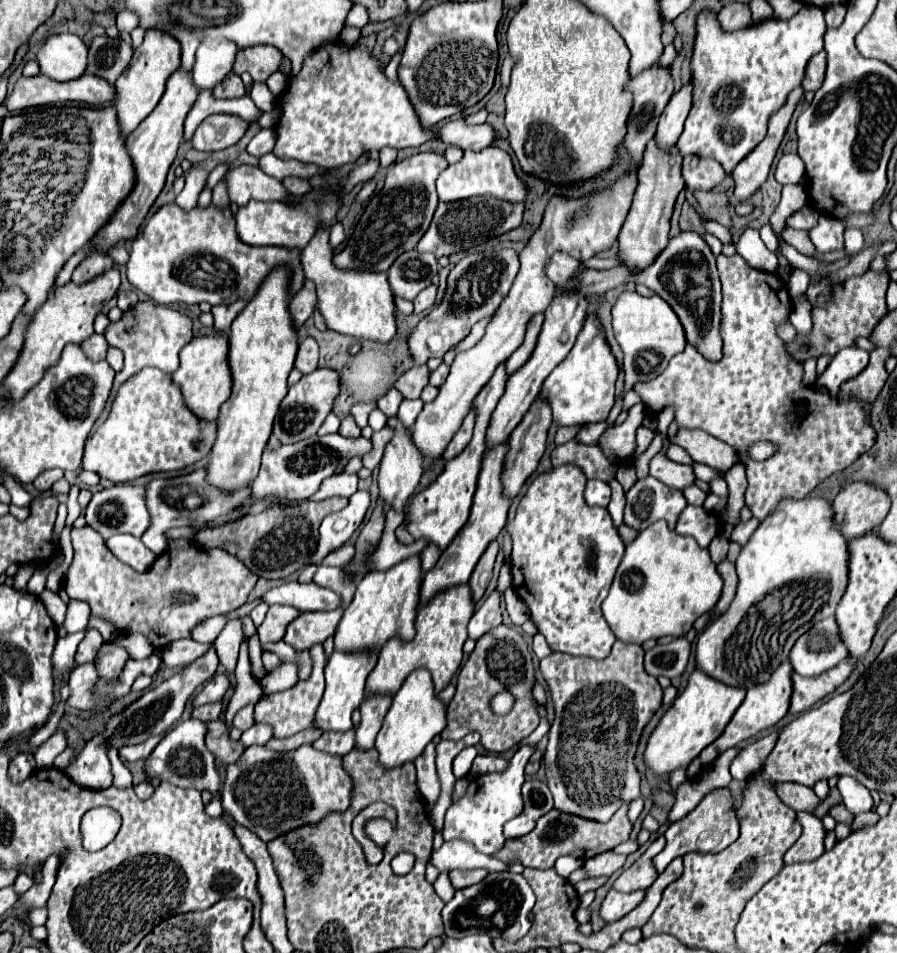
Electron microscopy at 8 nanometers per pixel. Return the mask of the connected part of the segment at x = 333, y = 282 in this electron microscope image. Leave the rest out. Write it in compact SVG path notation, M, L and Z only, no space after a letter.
M320 229L300 255L306 279L312 279L316 283L318 305L328 329L378 343L392 341L392 337L396 335L396 303L386 273L336 269L332 265L332 255L334 251L328 245L328 229Z

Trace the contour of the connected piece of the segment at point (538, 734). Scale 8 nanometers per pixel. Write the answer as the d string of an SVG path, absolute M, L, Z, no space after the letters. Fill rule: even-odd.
M542 718L540 720L538 727L535 729L535 731L530 736L528 736L526 739L523 739L520 745L537 744L542 739L542 737L548 733L549 729L550 729L549 721L545 718Z

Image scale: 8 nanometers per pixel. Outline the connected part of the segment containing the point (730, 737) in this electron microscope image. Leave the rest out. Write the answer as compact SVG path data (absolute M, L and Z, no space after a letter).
M784 661L784 663L776 669L776 673L772 673L772 677L770 677L768 683L756 685L756 687L752 687L752 689L746 691L746 697L744 697L742 705L736 709L736 713L734 713L734 717L730 719L730 723L726 725L724 733L722 733L714 743L710 743L710 745L688 765L688 769L686 769L688 779L700 775L704 769L709 768L714 759L716 759L722 751L726 751L726 749L730 749L730 747L736 747L738 743L742 743L742 741L754 737L756 733L760 733L760 731L764 731L764 729L768 729L768 727L774 727L774 725L788 713L790 693L792 693L790 673L792 673L792 665L790 665L790 661Z

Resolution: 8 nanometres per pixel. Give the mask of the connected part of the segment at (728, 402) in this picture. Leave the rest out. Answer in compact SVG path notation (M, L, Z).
M720 253L716 263L722 281L722 359L708 361L694 345L686 345L686 349L672 357L668 367L658 377L634 385L634 391L650 415L656 415L666 407L674 407L674 421L678 429L702 429L732 445L734 449L750 449L756 441L768 441L776 445L776 453L764 461L752 461L750 457L744 457L748 477L746 505L752 509L754 517L762 521L768 517L768 513L772 513L772 509L776 509L776 505L780 505L782 499L804 499L832 473L852 465L874 445L874 429L856 401L838 401L816 385L804 385L804 367L788 357L788 349L784 349L784 341L776 331L780 325L790 321L792 313L790 293L782 277L750 267L738 253L732 257Z

